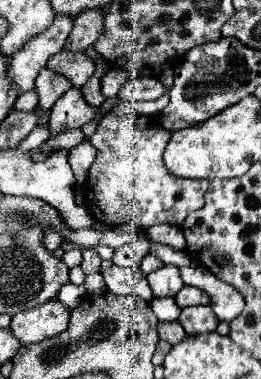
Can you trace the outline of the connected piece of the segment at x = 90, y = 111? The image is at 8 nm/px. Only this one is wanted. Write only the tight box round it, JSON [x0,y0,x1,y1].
[50,86,98,134]

